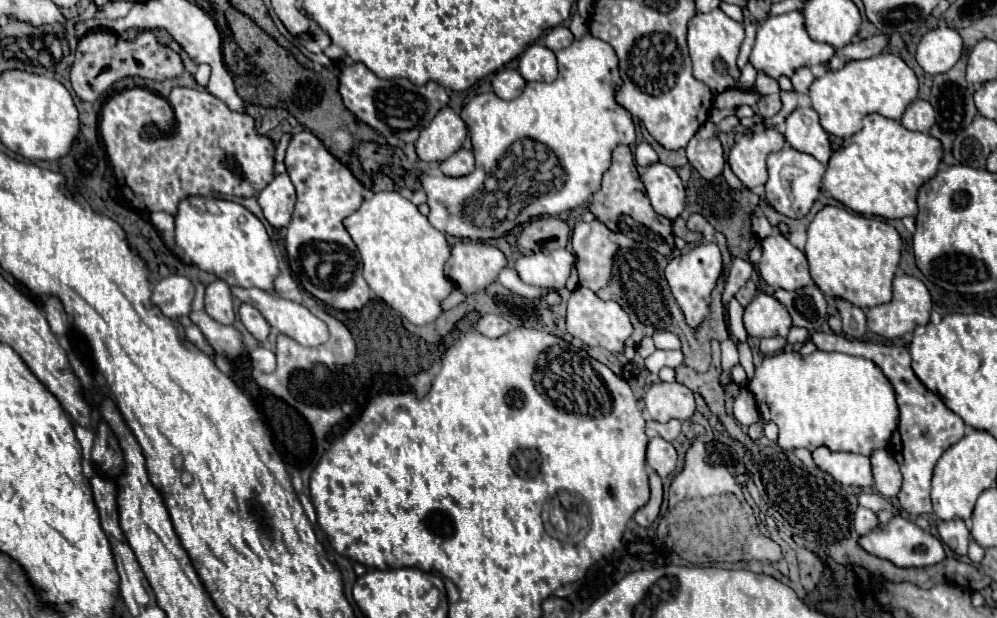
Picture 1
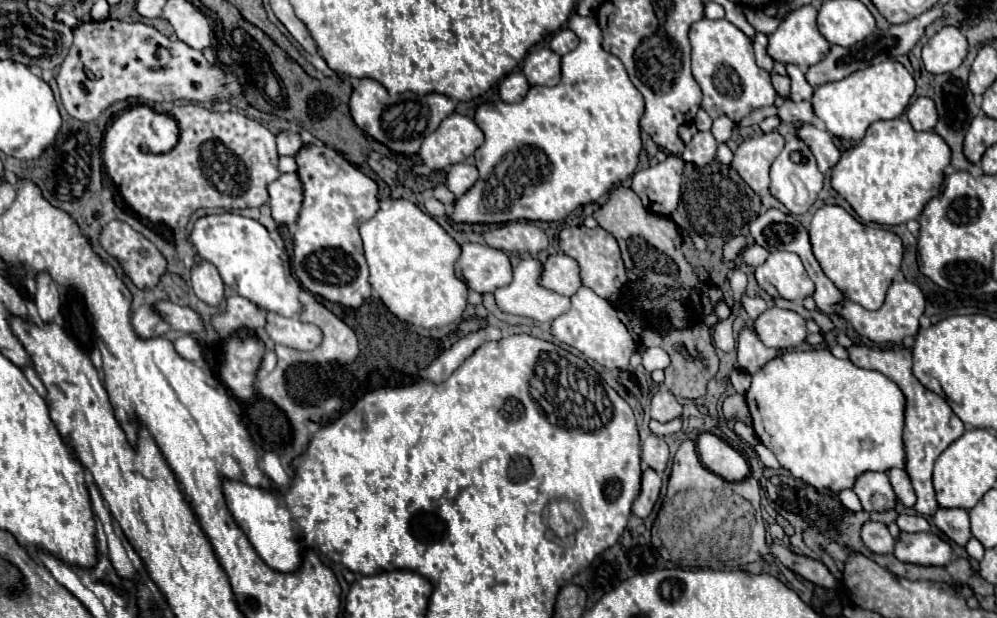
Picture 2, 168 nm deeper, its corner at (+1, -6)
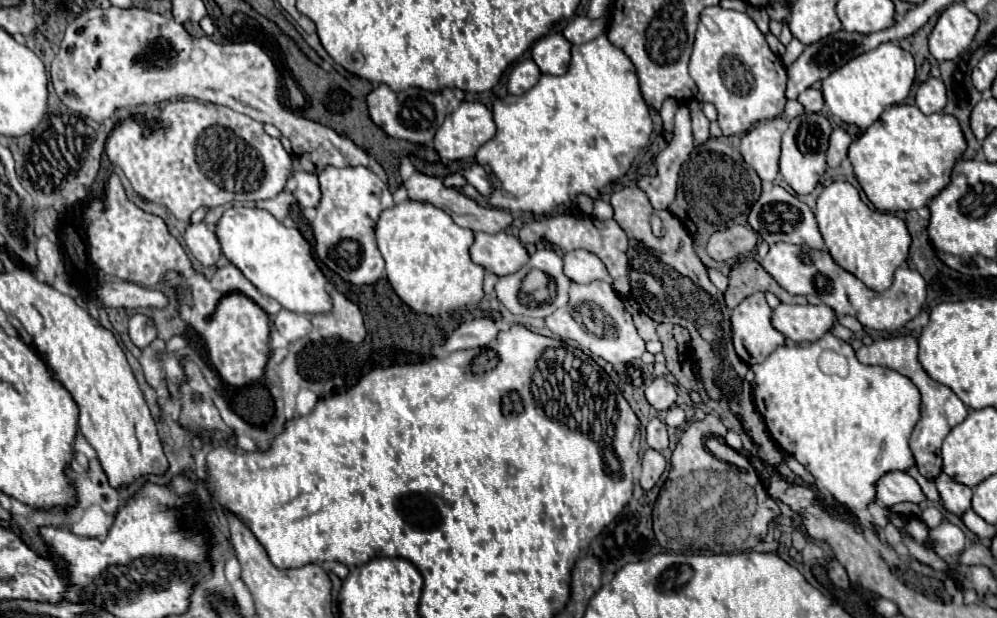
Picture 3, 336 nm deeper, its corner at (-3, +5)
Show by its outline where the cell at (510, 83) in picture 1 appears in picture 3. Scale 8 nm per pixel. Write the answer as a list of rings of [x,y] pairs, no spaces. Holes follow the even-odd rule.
[[[532,59],[518,61],[516,65],[512,65],[512,71],[508,75],[508,91],[512,95],[522,95],[530,87],[534,87],[534,83],[540,79],[540,75],[542,73]]]

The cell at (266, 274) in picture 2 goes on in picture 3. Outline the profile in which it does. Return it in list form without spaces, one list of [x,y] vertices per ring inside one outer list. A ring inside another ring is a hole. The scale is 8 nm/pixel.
[[[230,207],[230,209],[226,209],[222,213],[220,221],[216,223],[216,237],[220,241],[220,247],[222,247],[222,253],[226,255],[226,259],[232,265],[236,265],[244,273],[244,277],[260,293],[276,299],[284,309],[294,311],[294,313],[302,313],[302,311],[304,313],[326,313],[332,307],[330,295],[324,289],[326,287],[326,277],[322,275],[322,271],[316,265],[316,261],[314,261],[314,257],[310,253],[308,241],[300,235],[298,229],[288,229],[292,227],[297,228],[289,216],[289,209],[284,221],[276,221],[264,209],[256,209],[256,207]]]

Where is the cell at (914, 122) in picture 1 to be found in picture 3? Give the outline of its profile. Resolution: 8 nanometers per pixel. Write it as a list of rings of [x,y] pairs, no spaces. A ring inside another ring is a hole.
[[[930,77],[928,81],[924,81],[918,91],[916,91],[916,107],[924,113],[924,115],[932,115],[932,113],[940,113],[946,105],[946,87],[940,79]]]

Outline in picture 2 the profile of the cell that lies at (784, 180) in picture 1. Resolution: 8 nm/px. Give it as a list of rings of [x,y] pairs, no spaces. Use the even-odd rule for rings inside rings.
[[[798,136],[788,138],[784,150],[772,162],[770,178],[772,178],[772,184],[770,184],[772,196],[778,198],[788,208],[790,214],[804,214],[814,204],[818,192],[822,190],[822,182],[824,182],[824,176],[816,166],[814,154],[810,152],[810,148]]]

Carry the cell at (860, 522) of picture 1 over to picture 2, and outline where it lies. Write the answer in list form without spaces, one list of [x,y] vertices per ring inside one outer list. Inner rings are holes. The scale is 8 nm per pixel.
[[[866,522],[862,528],[864,544],[876,554],[888,554],[894,550],[894,538],[890,536],[886,524],[880,522]]]

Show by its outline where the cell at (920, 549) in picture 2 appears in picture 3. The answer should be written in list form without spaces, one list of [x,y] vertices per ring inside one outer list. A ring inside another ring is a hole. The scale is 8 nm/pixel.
[[[950,521],[940,523],[938,527],[930,529],[930,543],[928,547],[936,551],[940,557],[958,557],[964,549],[966,535],[962,533],[960,527],[952,525]]]

